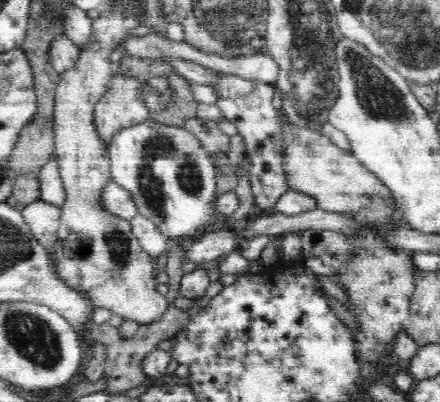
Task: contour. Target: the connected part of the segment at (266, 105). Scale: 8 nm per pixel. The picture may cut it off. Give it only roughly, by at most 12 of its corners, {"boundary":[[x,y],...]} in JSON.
{"boundary":[[213,71],[221,114],[250,155],[255,204],[272,211],[282,169],[276,88]]}

